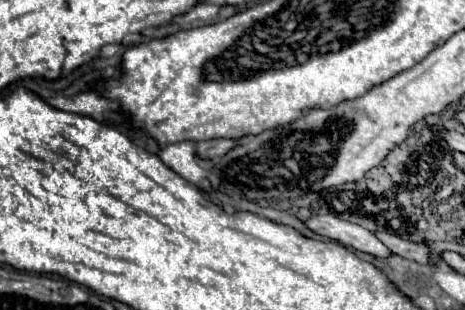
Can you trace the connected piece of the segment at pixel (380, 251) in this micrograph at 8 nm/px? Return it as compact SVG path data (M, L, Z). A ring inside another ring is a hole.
M313 216L311 220L307 220L307 226L325 236L325 238L331 238L347 248L355 248L359 252L365 252L365 254L371 254L371 256L377 256L377 258L389 258L391 256L391 250L369 230L365 228L359 228L357 224L351 224L351 222L345 222L345 220L339 220L337 216Z

